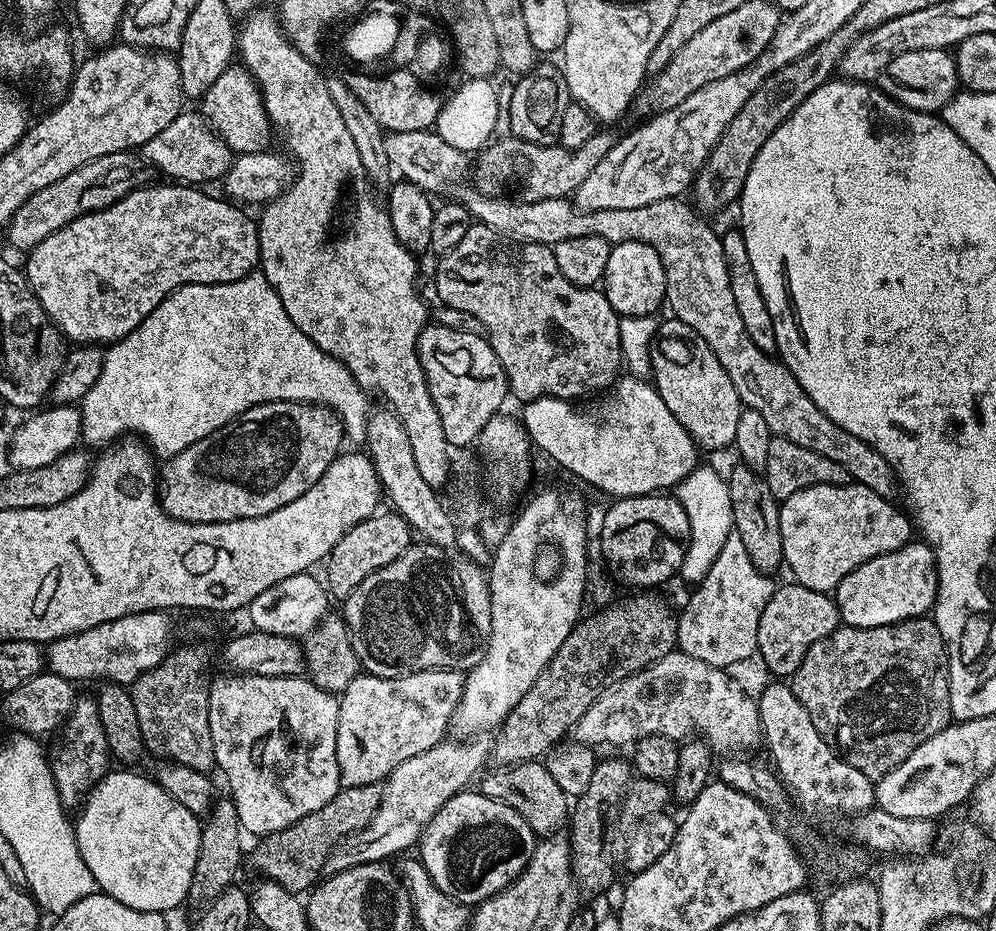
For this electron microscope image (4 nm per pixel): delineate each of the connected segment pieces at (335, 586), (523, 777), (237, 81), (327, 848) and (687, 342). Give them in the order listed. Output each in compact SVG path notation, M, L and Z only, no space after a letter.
M387 511L380 512L377 516L374 516L375 514L368 514L357 520L332 545L331 551L326 557L326 565L328 564L326 588L333 597L340 596L339 598L346 598L363 580L370 578L370 574L382 570L382 566L390 566L390 562L394 562L406 549L412 547L414 543L414 531L411 525L397 511Z
M528 760L521 764L501 767L499 771L497 776L494 776L490 770L485 771L479 777L478 791L483 796L487 792L492 792L490 798L501 800L506 806L510 806L515 812L522 814L522 818L532 827L533 832L537 834L551 833L556 830L554 828L560 820L567 819L570 812L569 797L564 795L558 782L554 782L554 778L543 763Z
M229 66L220 75L218 82L214 82L214 86L204 92L199 104L199 115L206 121L208 128L227 144L233 153L258 152L265 147L270 121L264 115L259 89L246 68Z
M383 783L353 788L347 793L348 800L337 798L326 802L322 810L314 810L314 814L306 814L306 818L285 828L283 832L267 837L260 848L260 864L264 867L264 874L292 893L307 893L317 883L316 871L319 873L323 869L328 856L342 842L361 832L370 818L378 814L385 791Z
M673 319L671 323L659 325L658 335L648 349L649 364L652 367L651 383L662 398L662 402L670 406L670 414L674 414L676 421L692 435L693 440L701 449L729 447L735 438L742 409L738 391L734 388L726 370L722 368L722 363L715 357L714 350L702 337L678 319Z

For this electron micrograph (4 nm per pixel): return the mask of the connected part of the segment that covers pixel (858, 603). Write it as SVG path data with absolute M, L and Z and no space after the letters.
M909 542L904 547L870 558L858 566L834 589L840 619L849 628L873 628L918 620L933 611L940 586L936 553L927 543Z

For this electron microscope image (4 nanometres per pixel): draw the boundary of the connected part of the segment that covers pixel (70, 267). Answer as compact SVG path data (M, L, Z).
M164 182L168 184L156 184L153 188L137 187L135 190L123 196L118 202L114 202L109 208L97 208L94 212L87 212L76 220L62 226L54 234L50 234L42 242L38 242L27 253L28 268L26 275L32 292L38 298L42 310L49 316L53 324L60 329L61 333L76 346L95 345L111 346L121 340L126 334L134 331L150 313L162 303L175 288L183 284L229 284L249 275L259 265L260 247L258 246L258 224L255 219L247 216L243 207L229 202L227 199L219 200L216 196L207 196L204 190L196 186L185 186L180 182Z

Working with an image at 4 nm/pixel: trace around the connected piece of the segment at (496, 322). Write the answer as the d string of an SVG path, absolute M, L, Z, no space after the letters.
M473 223L472 228L466 230L466 238L462 238L454 250L439 257L440 265L436 268L439 303L474 314L487 331L492 331L491 346L508 376L511 395L517 396L520 402L536 400L539 396L575 401L607 389L621 371L622 357L618 316L603 291L571 284L558 270L558 262L548 246L539 249L540 280L516 280L520 268L508 245L509 241L499 232L484 223Z

